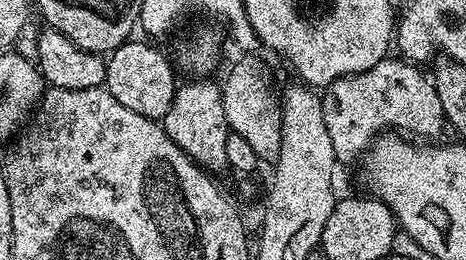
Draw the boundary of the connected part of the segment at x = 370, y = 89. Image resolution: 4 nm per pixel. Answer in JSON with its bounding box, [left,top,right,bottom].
[321,57,447,165]

